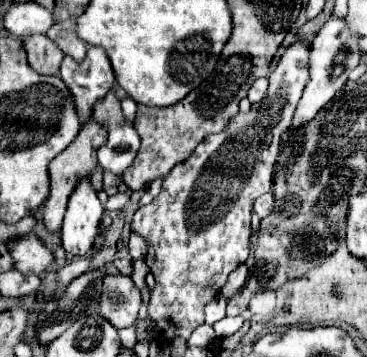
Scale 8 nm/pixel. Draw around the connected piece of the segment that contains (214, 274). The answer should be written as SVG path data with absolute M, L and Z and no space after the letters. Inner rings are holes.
M294 41L286 47L278 61L278 67L270 75L270 87L266 99L254 103L250 113L238 113L230 119L226 129L216 135L208 135L200 147L184 161L178 163L166 177L160 195L136 211L132 221L132 231L140 233L148 241L146 265L156 277L156 287L150 295L148 317L154 323L154 337L158 341L172 341L174 337L188 339L190 333L204 325L206 305L220 293L228 275L248 259L250 249L250 219L252 203L256 197L270 191L272 167L280 151L280 137L292 125L292 117L300 95L310 79L310 45L304 41Z

